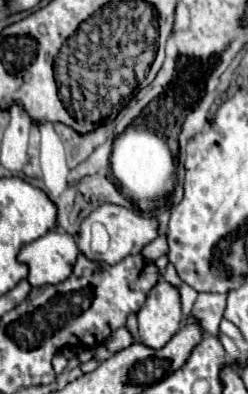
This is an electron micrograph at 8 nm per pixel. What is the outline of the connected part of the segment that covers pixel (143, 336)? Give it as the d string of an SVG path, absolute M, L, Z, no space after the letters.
M160 279L138 313L138 341L150 349L164 347L180 331L180 317L178 289Z

